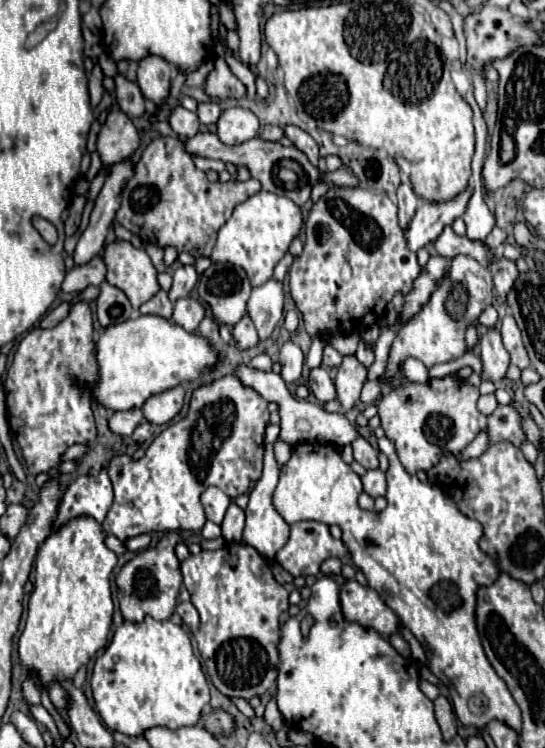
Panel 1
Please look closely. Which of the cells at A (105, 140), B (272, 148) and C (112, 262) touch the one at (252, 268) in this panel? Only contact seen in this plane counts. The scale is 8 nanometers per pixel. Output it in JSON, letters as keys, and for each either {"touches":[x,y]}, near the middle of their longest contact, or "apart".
{"A":"apart","B":{"touches":[281,195]},"C":"apart"}

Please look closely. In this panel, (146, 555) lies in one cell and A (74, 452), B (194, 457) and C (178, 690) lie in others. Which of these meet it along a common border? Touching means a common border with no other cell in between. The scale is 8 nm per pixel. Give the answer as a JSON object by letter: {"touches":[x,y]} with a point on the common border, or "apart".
{"A":"apart","B":{"touches":[173,530]},"C":{"touches":[144,617]}}

